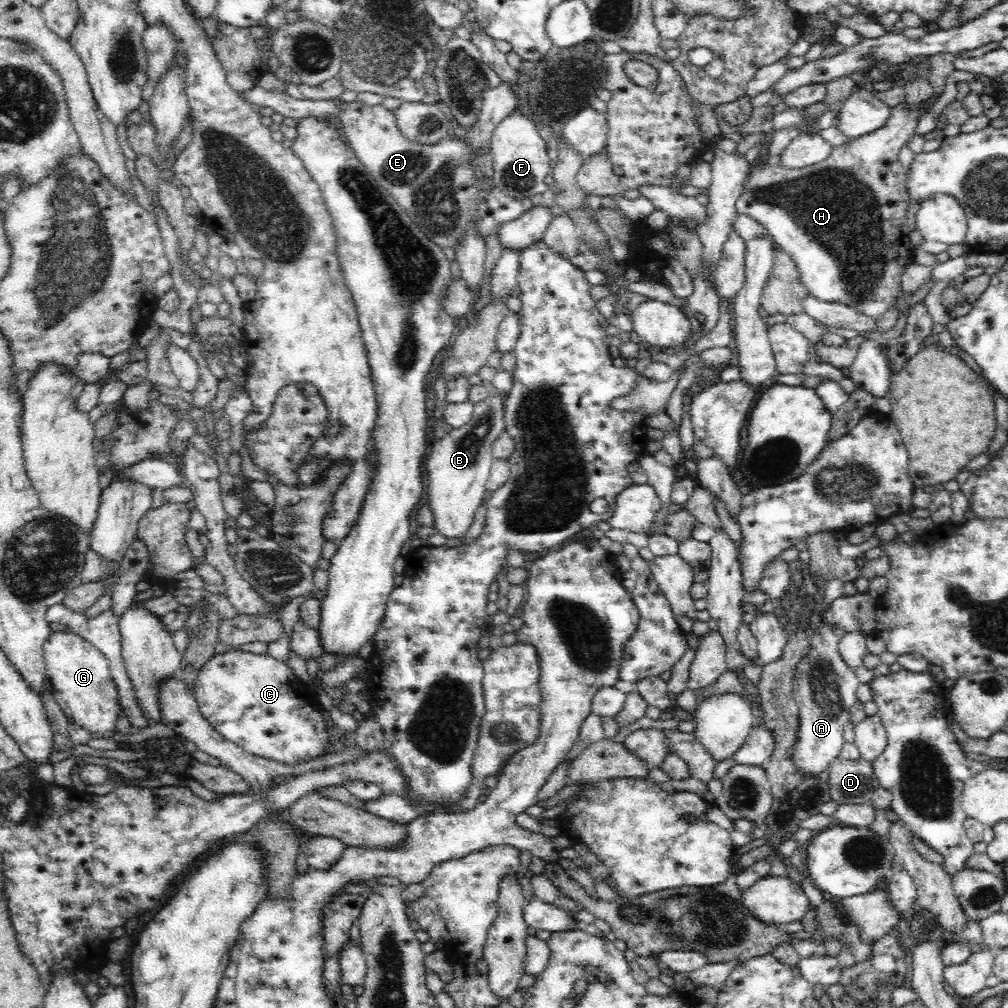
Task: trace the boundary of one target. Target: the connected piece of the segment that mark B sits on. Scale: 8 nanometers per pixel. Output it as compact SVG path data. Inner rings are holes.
M498 391L477 402L470 422L452 429L434 442L430 455L425 459L424 471L428 474L426 498L434 515L433 528L446 538L464 537L472 524L476 508L483 504L489 470L495 461L492 454L494 440L505 431L504 398L506 393Z

